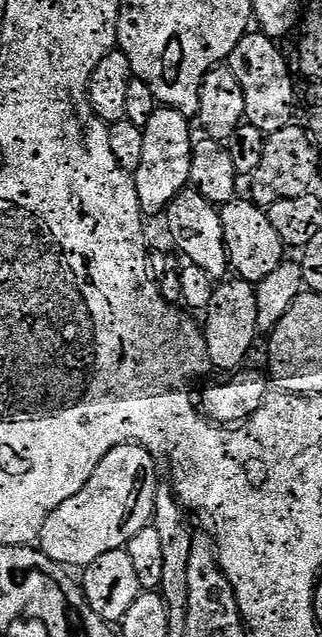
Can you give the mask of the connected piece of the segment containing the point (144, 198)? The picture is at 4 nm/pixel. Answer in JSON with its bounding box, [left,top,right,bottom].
[131,109,194,215]

